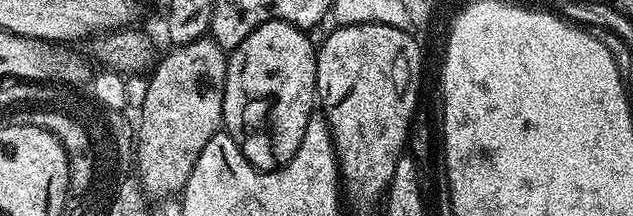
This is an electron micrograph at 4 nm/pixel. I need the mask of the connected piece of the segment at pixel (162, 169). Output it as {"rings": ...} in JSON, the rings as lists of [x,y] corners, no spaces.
{"rings":[[[205,36],[194,40],[193,43],[182,44],[181,46],[173,45],[168,55],[166,53],[156,63],[147,79],[148,87],[146,88],[146,100],[138,109],[140,116],[140,127],[134,130],[134,143],[136,146],[136,162],[138,172],[140,173],[141,184],[147,186],[148,191],[159,191],[163,196],[176,196],[183,191],[184,186],[190,180],[190,172],[194,172],[194,164],[198,164],[198,156],[202,156],[202,148],[210,144],[210,140],[215,134],[221,133],[222,123],[224,121],[224,85],[226,84],[226,72],[228,71],[228,54],[223,46],[219,46],[211,37]]]}

